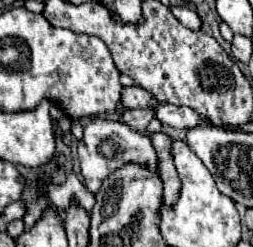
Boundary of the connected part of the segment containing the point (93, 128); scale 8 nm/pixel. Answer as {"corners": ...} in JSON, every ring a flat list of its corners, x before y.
{"corners":[[91,119,85,127,83,139,79,143,79,167,81,167,81,175,85,179,85,187,95,195,99,191,103,179,107,179,107,175,111,175,111,171,115,171,127,163,137,163,157,175,159,173,159,155,153,147,153,139,149,135,133,131,125,123,107,121,107,119]]}

